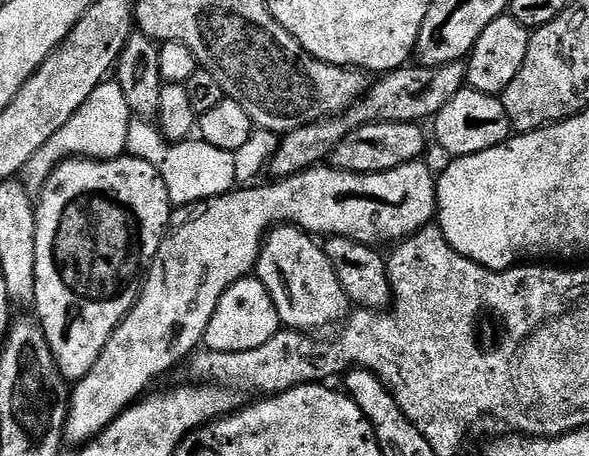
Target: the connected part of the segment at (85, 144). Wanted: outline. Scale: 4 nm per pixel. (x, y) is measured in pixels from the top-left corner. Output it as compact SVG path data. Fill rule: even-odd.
M106 82L100 84L83 102L81 109L43 146L43 150L35 150L31 162L27 162L23 180L30 189L40 190L45 187L45 180L65 160L84 158L87 160L113 160L126 155L129 146L129 131L133 125L135 113L127 102L127 94L123 94L120 84Z

